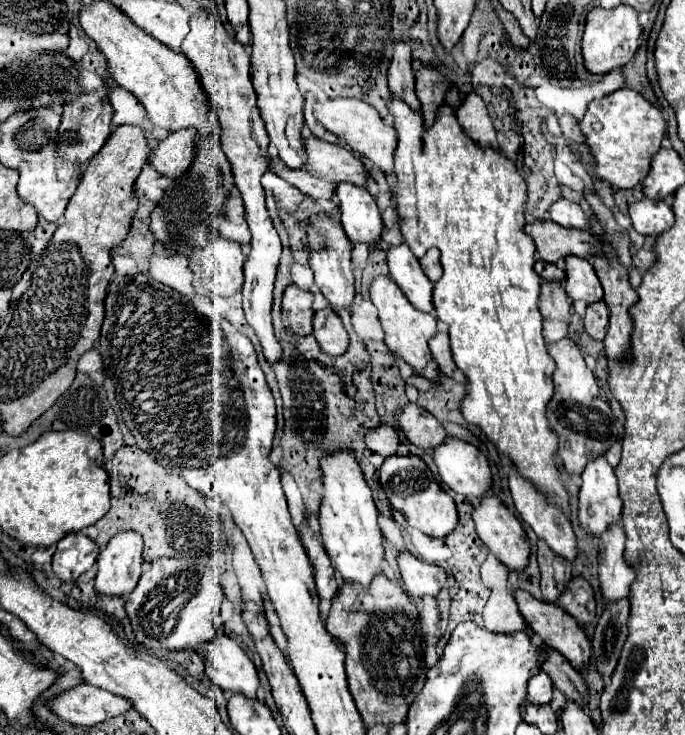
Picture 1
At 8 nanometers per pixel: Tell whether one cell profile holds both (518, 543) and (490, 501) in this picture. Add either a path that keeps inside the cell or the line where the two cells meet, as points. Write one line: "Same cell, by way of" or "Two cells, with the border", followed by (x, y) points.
Same cell, by way of (501, 528)

